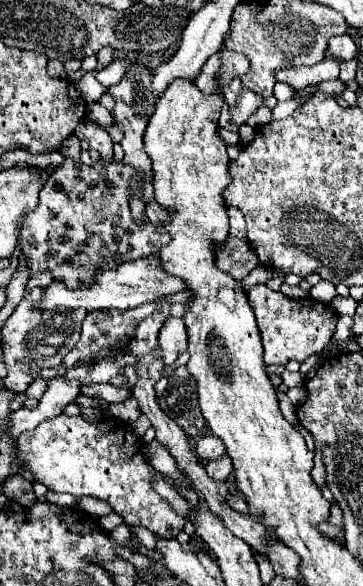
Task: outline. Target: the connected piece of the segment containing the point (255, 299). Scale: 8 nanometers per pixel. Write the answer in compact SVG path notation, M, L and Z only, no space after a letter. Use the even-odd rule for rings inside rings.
M254 285L248 289L248 303L256 313L266 365L286 365L290 359L304 363L310 355L320 353L328 345L338 321L338 313L330 305L310 297L290 299L280 291L268 289L266 285Z

